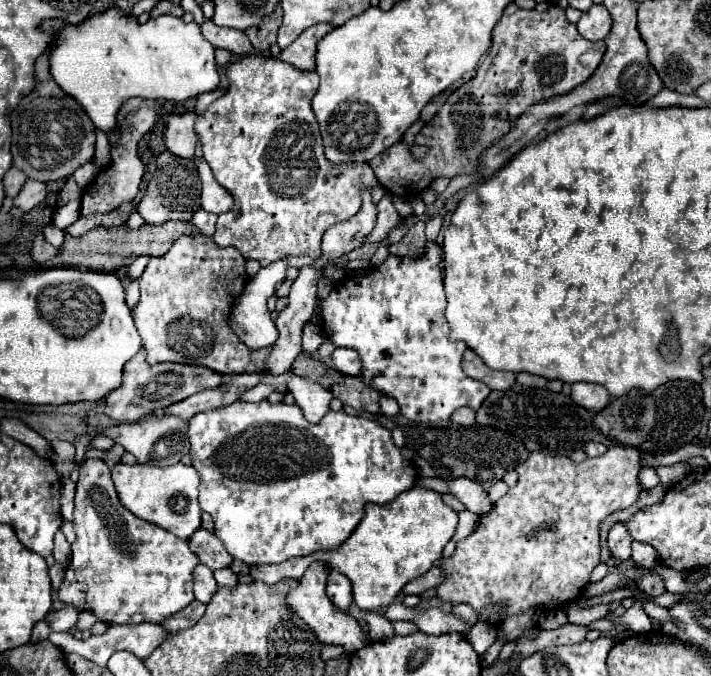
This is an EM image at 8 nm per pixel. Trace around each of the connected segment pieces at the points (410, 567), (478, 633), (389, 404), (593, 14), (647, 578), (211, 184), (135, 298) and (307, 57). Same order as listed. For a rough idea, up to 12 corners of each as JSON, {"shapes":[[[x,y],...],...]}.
{"shapes":[[[413,486],[337,550],[253,566],[265,584],[314,561],[341,570],[361,610],[389,606],[437,564],[457,528],[439,492]],[[477,622],[467,634],[483,654],[495,642],[495,628]],[[381,394],[381,414],[395,416],[397,402],[387,394]],[[593,4],[577,22],[585,40],[603,40],[611,14]],[[643,574],[637,588],[647,596],[665,592],[661,578]],[[195,160],[203,182],[203,210],[231,210],[231,194],[219,186],[205,160]],[[123,282],[131,310],[139,302],[139,282]],[[315,24],[279,60],[299,70],[315,70],[317,42],[333,26]]]}

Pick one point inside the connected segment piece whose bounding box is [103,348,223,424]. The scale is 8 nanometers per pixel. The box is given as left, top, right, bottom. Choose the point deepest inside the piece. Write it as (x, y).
(145, 388)

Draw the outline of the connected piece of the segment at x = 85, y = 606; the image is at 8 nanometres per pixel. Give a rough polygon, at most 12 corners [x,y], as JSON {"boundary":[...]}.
{"boundary":[[79,466],[59,598],[107,624],[189,606],[189,542]]}

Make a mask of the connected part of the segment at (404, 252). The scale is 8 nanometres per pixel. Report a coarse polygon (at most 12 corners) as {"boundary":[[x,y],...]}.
{"boundary":[[425,222],[389,246],[389,254],[421,258],[425,254]]}

